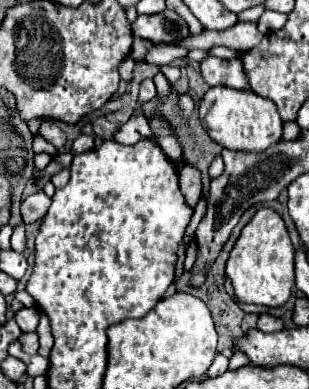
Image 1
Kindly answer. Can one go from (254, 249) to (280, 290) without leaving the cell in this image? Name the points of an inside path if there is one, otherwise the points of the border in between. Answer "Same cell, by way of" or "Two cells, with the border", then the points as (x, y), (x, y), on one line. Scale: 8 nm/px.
Same cell, by way of (264, 262), (272, 282)

